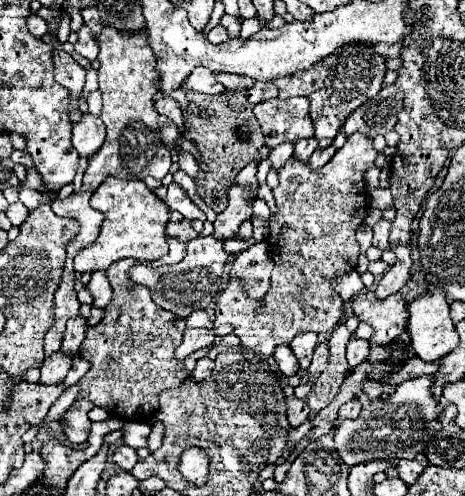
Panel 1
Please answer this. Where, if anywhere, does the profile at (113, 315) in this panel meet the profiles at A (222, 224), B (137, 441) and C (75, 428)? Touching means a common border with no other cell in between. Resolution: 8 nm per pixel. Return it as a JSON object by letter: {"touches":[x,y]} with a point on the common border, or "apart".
{"A":"apart","B":{"touches":[137,421]},"C":{"touches":[87,399]}}

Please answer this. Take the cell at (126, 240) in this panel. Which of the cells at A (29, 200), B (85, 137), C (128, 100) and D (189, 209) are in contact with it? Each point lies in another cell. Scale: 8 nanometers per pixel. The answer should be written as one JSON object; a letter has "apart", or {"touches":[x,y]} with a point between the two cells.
{"A":"apart","B":"apart","C":{"touches":[101,214]},"D":{"touches":[162,200]}}

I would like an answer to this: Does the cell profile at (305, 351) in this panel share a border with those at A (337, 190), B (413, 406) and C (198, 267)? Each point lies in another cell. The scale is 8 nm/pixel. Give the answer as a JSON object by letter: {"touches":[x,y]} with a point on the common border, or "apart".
{"A":{"touches":[303,331]},"B":"apart","C":"apart"}

